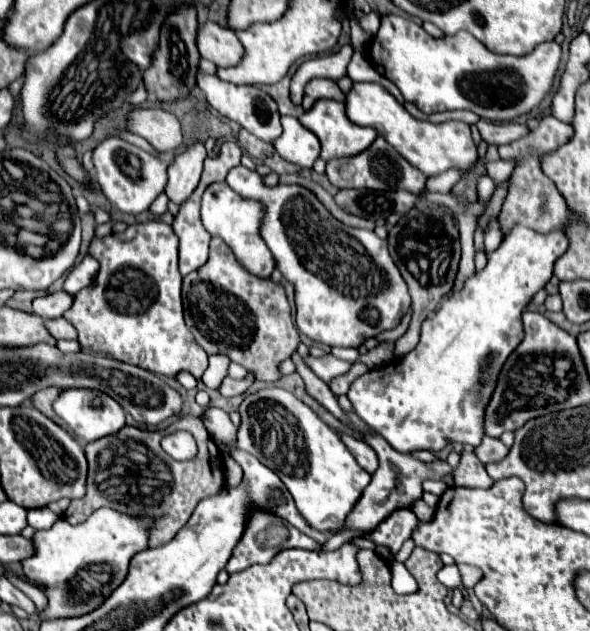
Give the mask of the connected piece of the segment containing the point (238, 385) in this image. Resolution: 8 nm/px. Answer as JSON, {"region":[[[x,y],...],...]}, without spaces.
{"region":[[[252,373],[248,375],[248,379],[244,379],[244,381],[234,381],[232,377],[226,377],[224,379],[224,383],[222,383],[222,387],[220,387],[220,393],[224,395],[224,397],[234,397],[234,395],[242,395],[242,393],[246,393],[248,391],[248,387],[254,383],[254,377],[252,377]]]}

